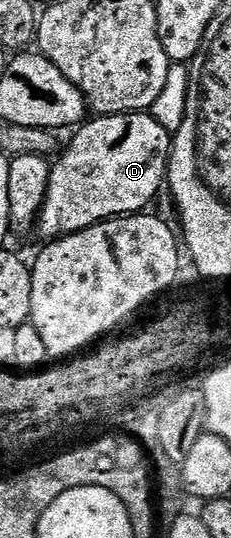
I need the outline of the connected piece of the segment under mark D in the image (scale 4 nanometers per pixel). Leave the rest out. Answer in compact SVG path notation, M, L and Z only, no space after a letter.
M146 111L98 115L93 119L77 126L75 133L78 134L71 139L66 150L61 150L62 158L53 162L46 198L36 222L37 232L42 232L46 239L67 237L101 221L109 221L111 217L141 213L161 189L163 192L168 177L172 134Z

